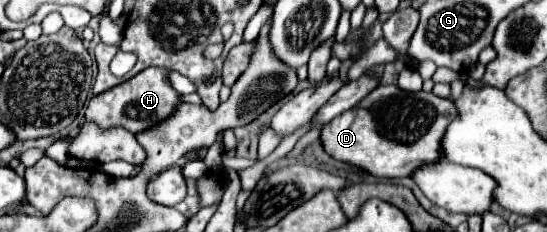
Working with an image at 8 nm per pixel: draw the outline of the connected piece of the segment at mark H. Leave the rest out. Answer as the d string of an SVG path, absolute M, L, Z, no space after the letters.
M149 67L137 73L133 79L93 97L89 101L85 119L97 123L101 129L123 127L135 135L149 127L155 127L159 121L165 121L165 117L171 117L173 109L181 105L181 95L171 87L167 73L169 71L163 67Z

